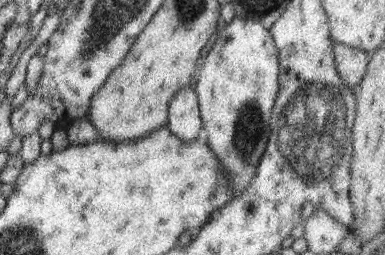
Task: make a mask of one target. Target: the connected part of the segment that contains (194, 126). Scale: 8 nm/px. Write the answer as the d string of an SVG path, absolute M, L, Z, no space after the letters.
M186 85L172 95L166 125L181 141L187 143L196 142L202 137L199 100L194 88Z

